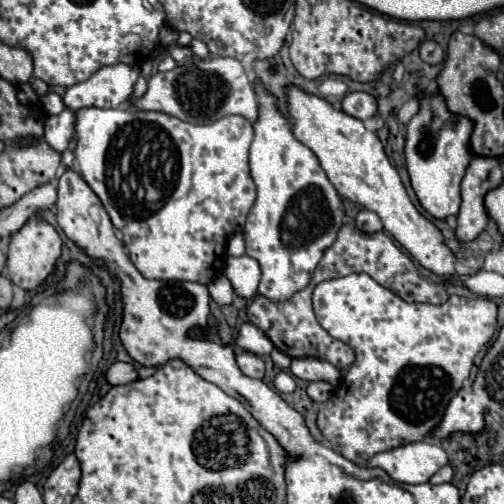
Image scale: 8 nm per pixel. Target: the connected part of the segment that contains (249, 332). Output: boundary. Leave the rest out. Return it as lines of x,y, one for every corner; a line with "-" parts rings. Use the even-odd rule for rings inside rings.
244,324
244,330
240,330
238,334
238,346
243,349
253,351
256,355
269,355
274,348
274,344
268,340
268,336
256,328
254,324

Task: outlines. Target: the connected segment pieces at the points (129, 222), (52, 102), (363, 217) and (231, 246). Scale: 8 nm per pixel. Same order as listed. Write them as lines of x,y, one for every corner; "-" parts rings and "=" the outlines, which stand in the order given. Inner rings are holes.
86,108
86,110
78,110
78,120
76,120
76,136
78,136
78,146
76,146
76,170
80,172
80,176
86,180
86,184
94,190
94,194
100,198
102,206
106,208
106,212
110,214
110,220
114,224
116,230
122,232
124,244
128,246
130,252
130,260
132,264
140,270
140,274
144,278
156,278
156,280
192,280
192,282
200,282
200,284
208,284
210,280
214,280
218,274
222,274
224,270
224,258
226,258
226,242
230,238
230,234
234,234
236,230
244,228
244,220
256,200
256,186
250,178
250,168
248,168
248,150
254,138
254,130
252,124
242,118
242,116
224,116
212,124
190,124
184,122
180,118
174,118
170,114
164,112
144,112
144,110
136,110
136,112
128,112
128,110
118,110
118,108
110,108
110,110
102,110
102,108
=
50,92
48,96
42,98
42,106
44,106
46,112
62,112
66,108
64,102
62,102
62,98
58,94
54,94
54,92
=
360,210
358,216
356,216
356,226
362,230
362,232
380,232
382,230
382,220
378,218
378,214
370,212
370,210
=
238,232
228,242
228,254
230,256
242,256
244,254
244,236

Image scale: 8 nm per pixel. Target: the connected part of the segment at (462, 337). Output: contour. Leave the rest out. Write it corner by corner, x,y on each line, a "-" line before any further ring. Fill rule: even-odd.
348,274
344,278
332,278
332,280
324,280
320,282
316,288
314,288
314,296
312,296
312,302
314,302
314,314
318,318
318,322
322,324
322,328
332,336
332,338
338,338
342,340
344,344
348,344
354,352
356,352
356,360
354,364
350,366
350,370
346,372
346,376
342,378
340,386
336,388
336,392
332,394
332,398
324,404
320,404
320,412
318,412
318,428
322,432
322,436
332,444
332,448
336,448
336,452
340,452
344,458
352,460
354,464
360,464
364,466
364,462
368,462
372,456
376,456
378,452
384,452
384,450
392,450
400,444
406,444
406,442
418,442
418,440
424,440
428,436
428,432
442,420
444,416
444,408
448,406
450,398
462,388
462,382
468,378
470,374
470,368
474,364
474,358
476,354
492,340
494,336
494,330
496,330
496,304
492,300
486,300
486,298
464,298
464,296
450,296
446,304
440,304
440,306
432,306
432,304
410,304
410,302
404,302
400,300
400,296
396,296
394,292
382,288
380,284
376,284
368,274

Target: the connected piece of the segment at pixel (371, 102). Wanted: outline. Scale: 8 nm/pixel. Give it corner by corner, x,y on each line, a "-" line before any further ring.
350,92
344,100
342,100
342,110
354,118
360,120
368,120
372,116
376,116
378,112
378,102
372,94
368,92

